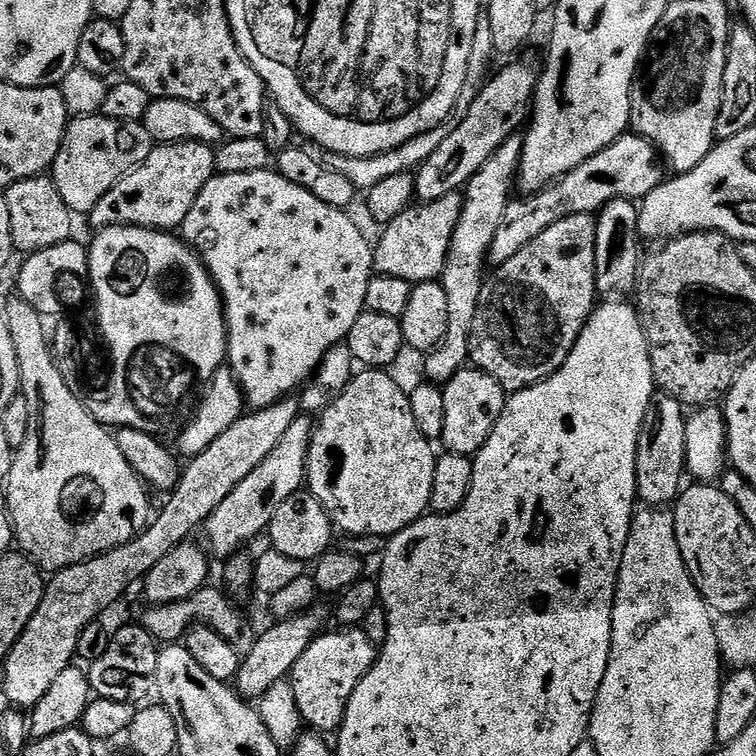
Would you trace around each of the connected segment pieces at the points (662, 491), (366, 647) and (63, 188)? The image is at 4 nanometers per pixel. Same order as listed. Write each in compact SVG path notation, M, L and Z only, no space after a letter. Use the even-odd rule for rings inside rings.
M653 395L652 405L648 407L648 413L640 431L636 459L636 495L645 505L668 506L680 495L682 485L685 483L684 476L686 477L688 462L686 458L687 429L685 405L672 396Z
M363 627L343 630L325 631L306 646L302 658L294 662L290 673L290 683L294 690L294 702L298 706L298 714L303 723L308 723L313 733L339 733L346 718L346 706L350 706L350 698L354 698L354 690L358 690L358 682L366 678L366 674L376 664L378 646L366 638Z
M77 116L64 131L64 141L50 175L62 194L62 202L73 214L91 213L94 206L127 172L133 172L152 153L154 141L146 134L143 123L114 122L101 116Z

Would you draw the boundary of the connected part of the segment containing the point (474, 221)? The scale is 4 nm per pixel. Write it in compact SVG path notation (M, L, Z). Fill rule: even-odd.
M519 139L506 141L463 189L462 214L452 235L442 277L450 318L446 321L446 334L442 342L423 357L424 372L428 375L425 377L437 386L447 384L450 378L454 378L454 374L458 374L461 368L469 363L468 351L474 330L474 314L478 314L480 289L484 287L486 279L484 268L486 269L490 242L494 242L498 222L502 222L502 210L506 210L508 201L513 195L512 184L514 188L520 166L521 147Z

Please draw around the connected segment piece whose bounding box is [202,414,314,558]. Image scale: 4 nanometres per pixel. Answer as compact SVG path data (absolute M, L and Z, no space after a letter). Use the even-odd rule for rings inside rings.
M300 414L297 417L278 446L274 447L274 450L271 450L261 464L242 482L238 482L238 486L226 495L222 504L213 510L205 521L202 532L208 535L207 547L213 557L231 558L237 552L247 549L249 547L247 544L255 536L263 537L267 533L274 514L278 514L278 506L282 506L286 498L290 498L305 487L308 475L308 451L314 431L313 421L311 424L305 416Z

